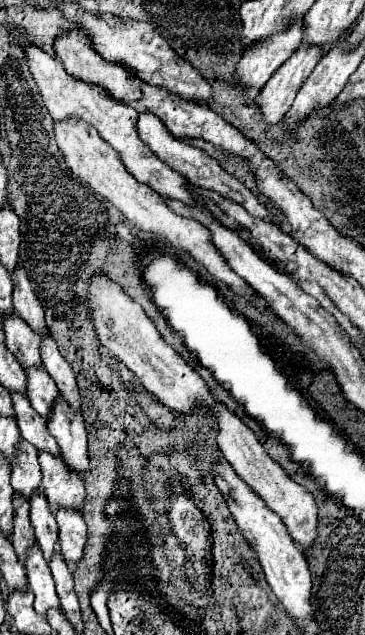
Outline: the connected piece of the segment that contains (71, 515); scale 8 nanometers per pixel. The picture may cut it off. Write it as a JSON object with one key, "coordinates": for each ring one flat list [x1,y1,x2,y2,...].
{"coordinates":[[60,509,56,513,56,523,60,529,60,533,58,533,60,555,64,557,66,563,78,565,84,555,86,535,88,535,88,527,86,527,82,515,78,511]]}

